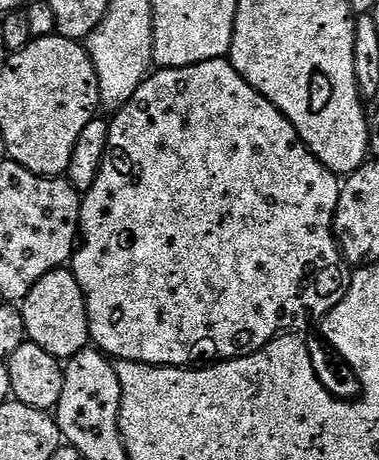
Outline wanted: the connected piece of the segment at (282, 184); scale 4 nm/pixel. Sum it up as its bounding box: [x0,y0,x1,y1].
[72,60,352,367]

